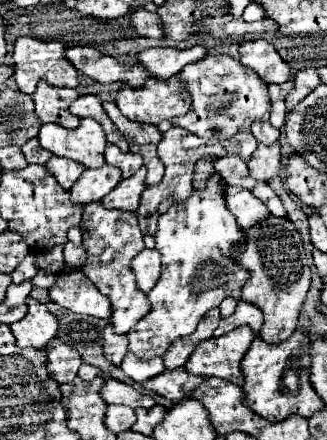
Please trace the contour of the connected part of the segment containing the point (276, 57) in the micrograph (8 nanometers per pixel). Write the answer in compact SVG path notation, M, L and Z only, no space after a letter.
M248 40L240 44L240 62L252 68L264 82L282 84L290 78L290 66L266 40Z

